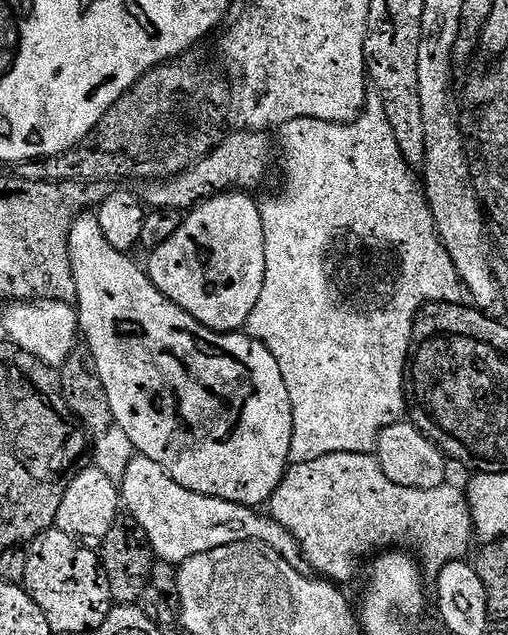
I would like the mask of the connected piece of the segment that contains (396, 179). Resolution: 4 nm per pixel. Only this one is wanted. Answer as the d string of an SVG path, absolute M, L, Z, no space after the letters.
M375 93L370 94L370 99L365 103L365 112L354 123L352 121L328 123L327 121L319 121L318 119L296 119L282 125L279 129L279 135L281 135L281 175L285 178L285 192L278 199L269 199L266 203L262 202L260 204L263 237L265 238L265 280L263 281L263 293L259 293L259 301L249 318L247 334L250 339L258 339L260 343L267 345L267 349L271 349L271 357L275 357L275 361L279 361L279 370L283 373L283 382L287 384L287 393L291 397L291 409L293 410L293 436L291 437L290 460L293 463L306 463L307 461L315 461L319 457L327 457L331 453L359 453L360 455L368 455L376 452L377 439L381 436L381 433L386 431L388 427L402 422L407 415L405 380L407 378L409 353L411 350L411 339L409 338L410 320L418 319L426 307L435 303L464 304L467 299L466 288L437 233L437 229L434 227L432 213L429 210L429 204L426 202L426 193L419 182L418 176L417 179L413 176L416 175L414 168L410 167L409 162L403 157L403 153L399 149L399 141L395 141L395 129L391 129L391 121L387 117L387 109L383 109L383 101L378 95Z

